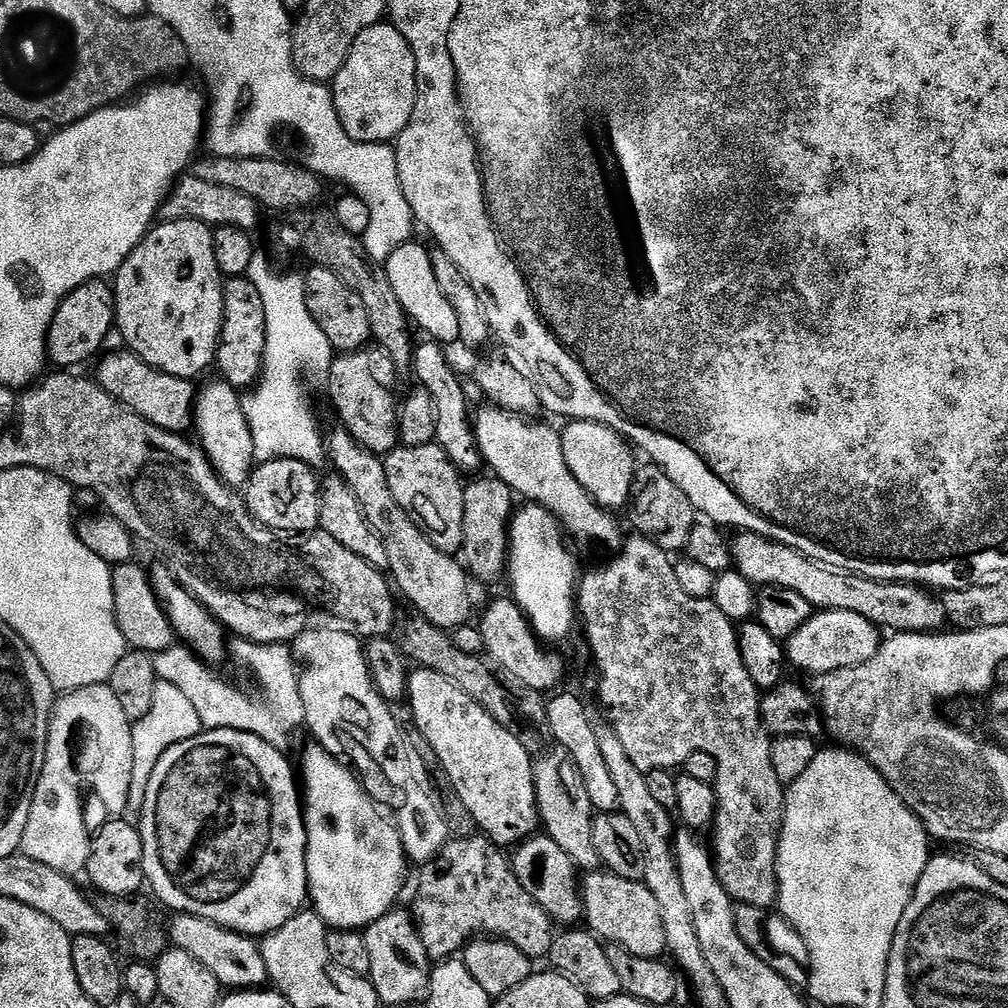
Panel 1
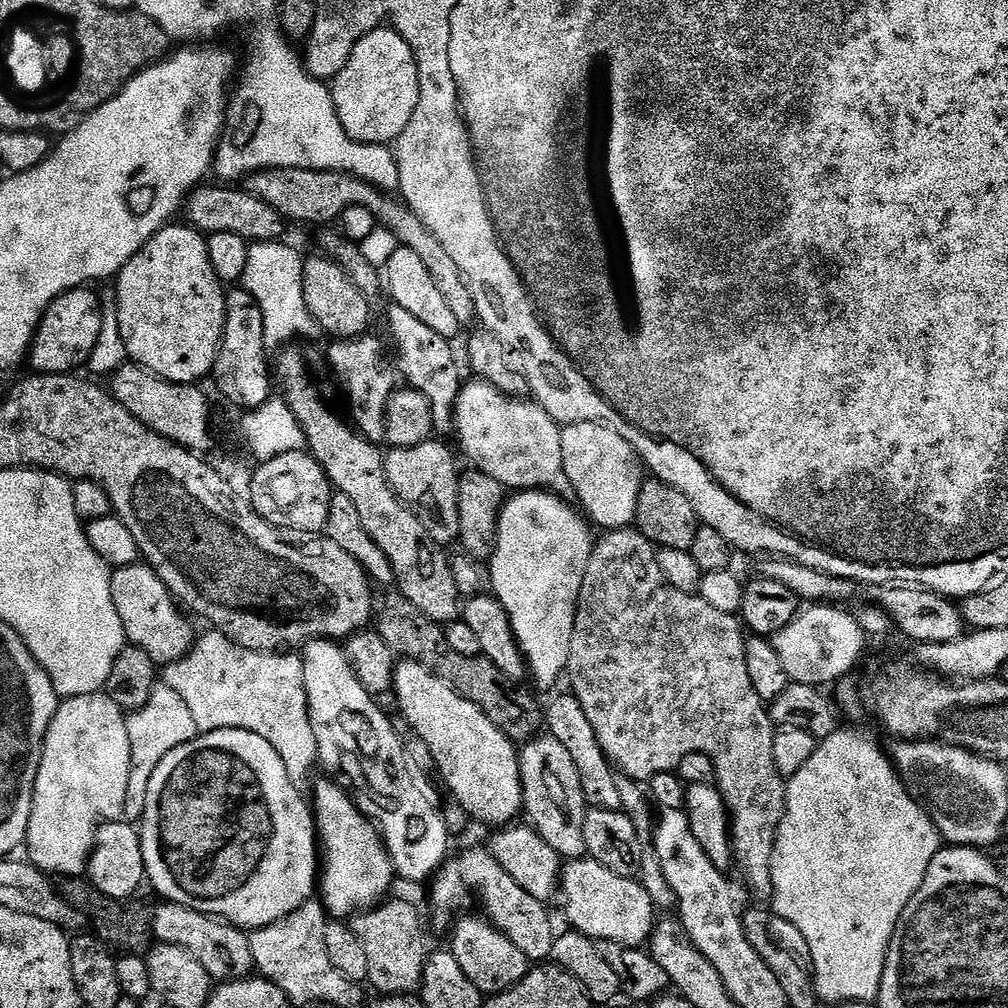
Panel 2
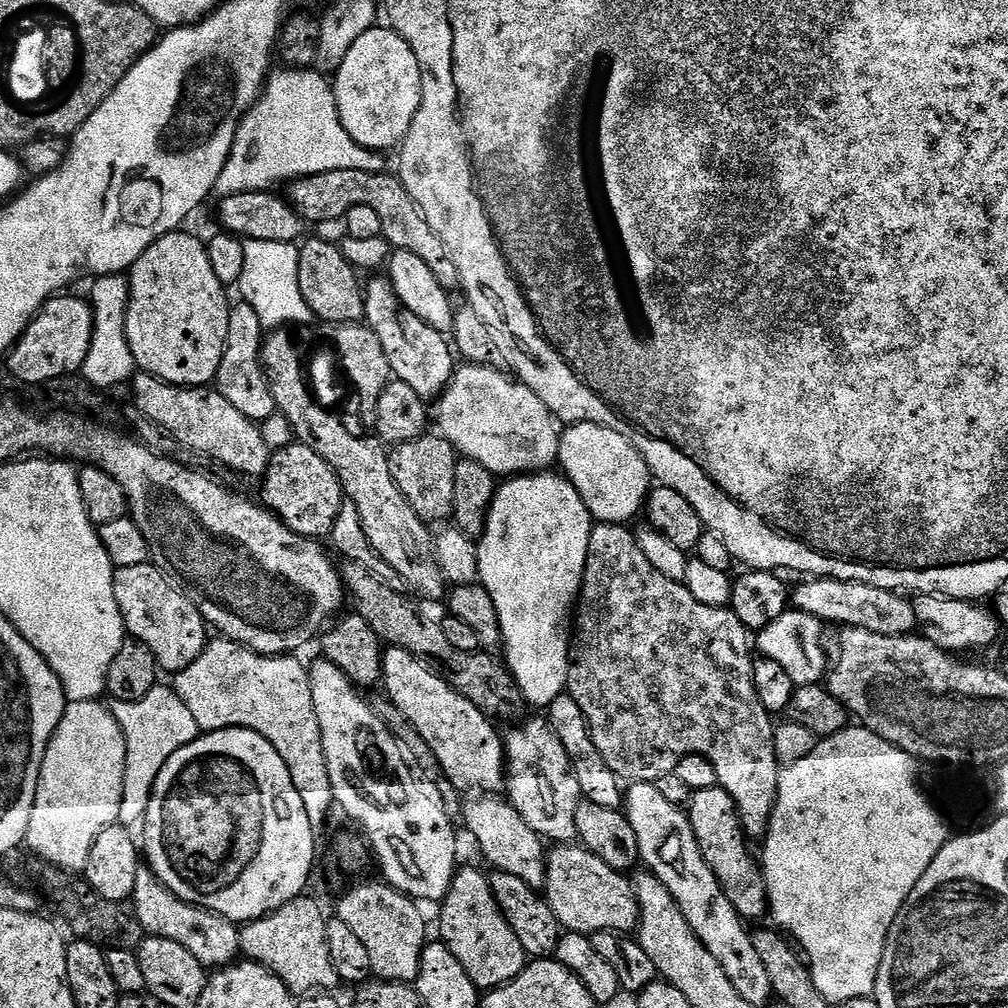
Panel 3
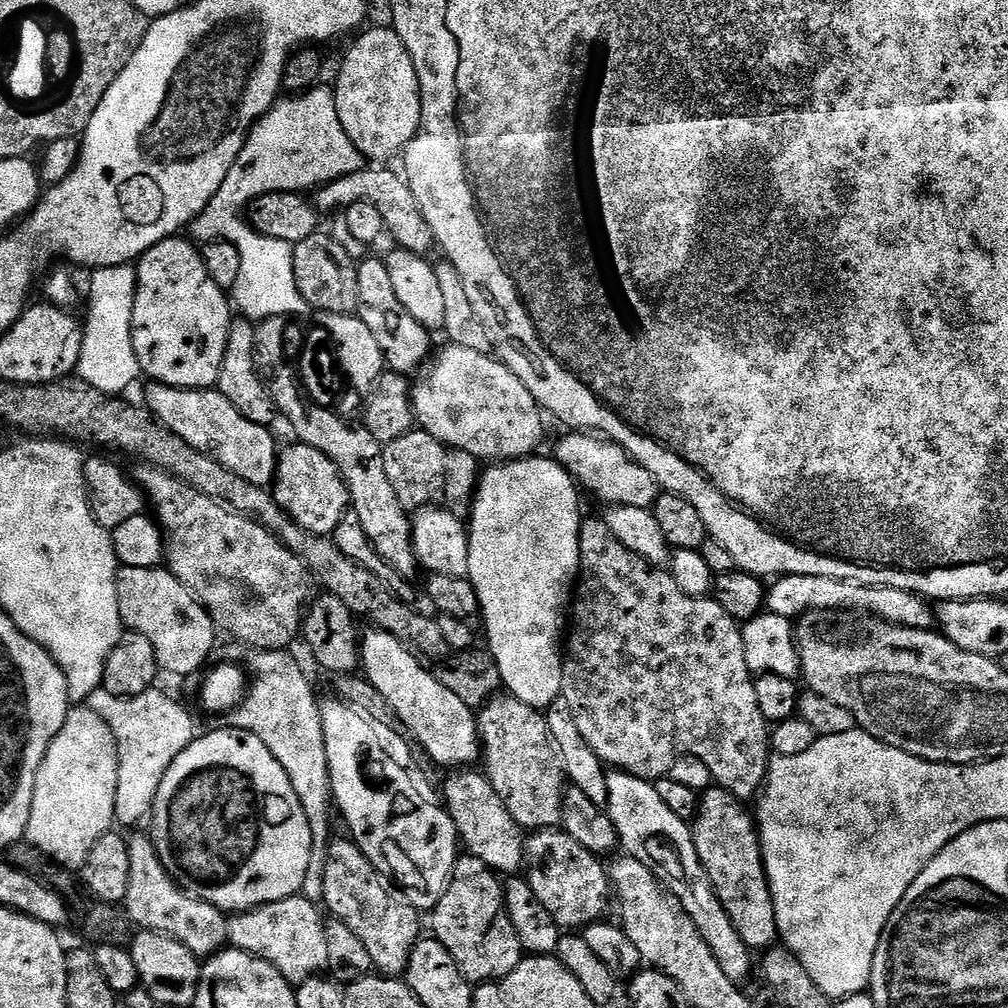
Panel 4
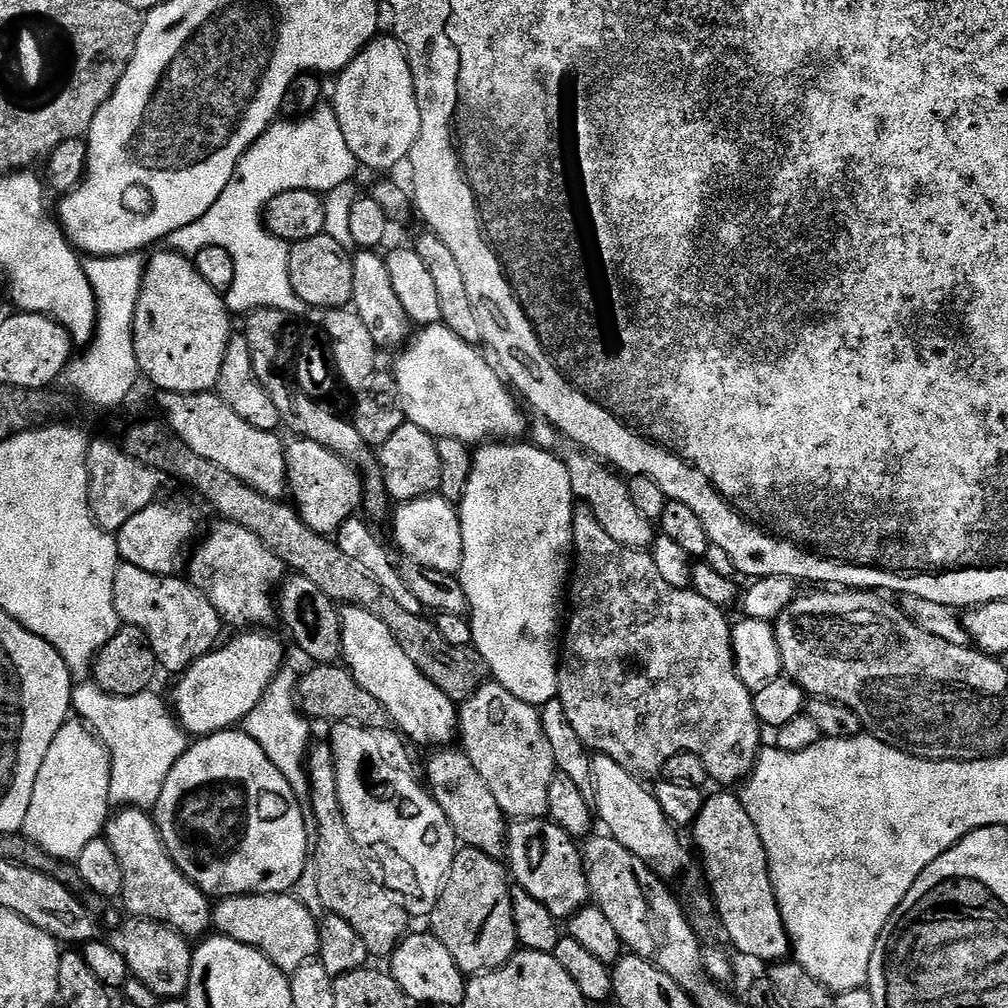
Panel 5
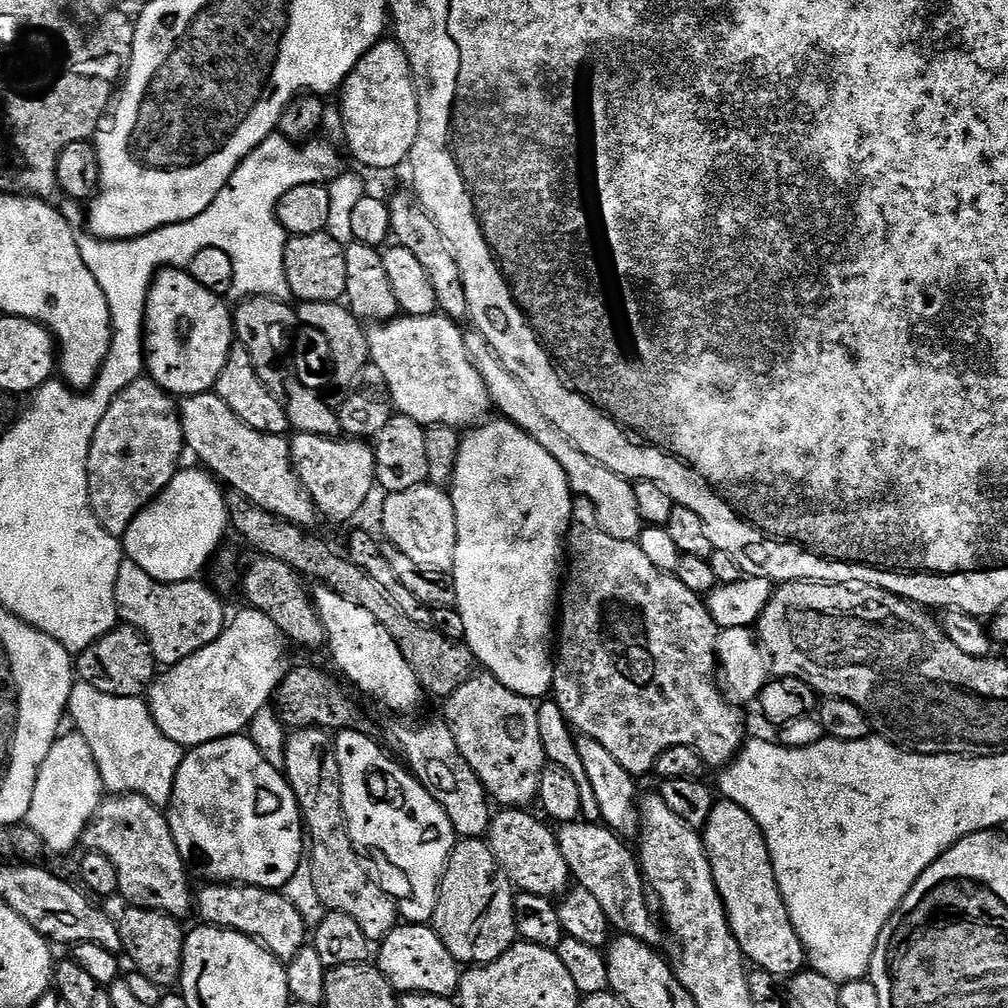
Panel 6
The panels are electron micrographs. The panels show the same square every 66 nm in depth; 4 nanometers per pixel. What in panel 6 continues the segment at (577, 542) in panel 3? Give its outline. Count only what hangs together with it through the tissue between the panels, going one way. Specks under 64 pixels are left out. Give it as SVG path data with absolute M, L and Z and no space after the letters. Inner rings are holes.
M503 418L489 419L471 430L465 431L460 438L460 449L456 464L452 467L450 477L450 495L454 502L454 518L458 522L458 542L454 550L454 566L451 570L452 585L456 587L456 611L462 614L462 626L464 627L463 643L467 644L469 650L477 658L481 665L484 664L487 671L502 686L514 690L520 696L526 696L529 700L536 702L547 697L552 690L552 679L554 678L554 625L558 620L558 601L562 591L562 561L566 556L566 541L568 538L568 527L572 517L572 505L574 493L568 484L566 474L562 466L530 434L526 434L516 424Z

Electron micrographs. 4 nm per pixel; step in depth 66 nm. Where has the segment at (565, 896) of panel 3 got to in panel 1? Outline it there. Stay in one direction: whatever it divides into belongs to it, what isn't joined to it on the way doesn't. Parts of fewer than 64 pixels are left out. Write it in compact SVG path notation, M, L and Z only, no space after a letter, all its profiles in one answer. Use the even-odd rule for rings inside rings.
M592 870L580 885L582 920L601 941L617 944L638 958L651 960L665 955L668 943L662 930L662 914L654 894L639 880L615 876L607 870Z

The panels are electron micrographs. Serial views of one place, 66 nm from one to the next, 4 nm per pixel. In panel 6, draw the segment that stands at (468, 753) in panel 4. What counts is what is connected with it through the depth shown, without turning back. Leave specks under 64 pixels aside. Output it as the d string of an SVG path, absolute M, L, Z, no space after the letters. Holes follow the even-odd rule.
M323 586L315 589L314 603L324 627L326 649L332 655L337 670L358 691L373 696L392 712L412 712L426 700L425 690L418 682L418 674L410 670L402 650L398 650L398 642L390 638L386 626L382 626L378 618L370 614L370 610L362 610L362 606L346 602L346 598Z

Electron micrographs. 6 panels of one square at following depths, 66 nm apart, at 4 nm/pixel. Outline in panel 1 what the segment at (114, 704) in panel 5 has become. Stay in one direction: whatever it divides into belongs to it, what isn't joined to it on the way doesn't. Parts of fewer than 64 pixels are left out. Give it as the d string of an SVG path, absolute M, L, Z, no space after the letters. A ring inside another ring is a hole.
M157 680L154 686L154 706L146 713L146 718L135 721L132 725L132 741L134 742L134 766L130 774L130 794L128 795L128 812L140 814L144 811L146 790L150 787L150 774L154 774L154 766L158 766L158 758L170 750L170 746L178 746L178 742L186 742L199 736L202 729L194 705L170 682Z

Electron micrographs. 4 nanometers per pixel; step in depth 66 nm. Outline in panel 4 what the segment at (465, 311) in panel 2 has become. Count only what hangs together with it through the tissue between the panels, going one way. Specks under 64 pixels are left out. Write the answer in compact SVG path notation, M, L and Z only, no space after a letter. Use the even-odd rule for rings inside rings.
M365 166L354 174L346 174L331 180L329 184L321 184L314 192L316 209L321 214L336 214L366 200L382 214L387 235L396 239L395 247L425 258L431 257L432 248L434 252L437 243L430 230L430 222L426 222L426 214L422 214L422 206L418 206L418 198L414 198L414 190L410 190L407 179L399 171L396 172L391 172L388 166Z

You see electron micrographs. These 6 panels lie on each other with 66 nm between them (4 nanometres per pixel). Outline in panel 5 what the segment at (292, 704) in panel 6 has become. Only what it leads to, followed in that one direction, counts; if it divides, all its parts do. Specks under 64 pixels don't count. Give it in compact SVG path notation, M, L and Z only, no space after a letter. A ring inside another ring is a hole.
M335 664L315 665L297 685L301 712L309 719L328 720L327 722L351 722L380 732L389 727L388 711L372 694L366 692L353 678L347 667Z

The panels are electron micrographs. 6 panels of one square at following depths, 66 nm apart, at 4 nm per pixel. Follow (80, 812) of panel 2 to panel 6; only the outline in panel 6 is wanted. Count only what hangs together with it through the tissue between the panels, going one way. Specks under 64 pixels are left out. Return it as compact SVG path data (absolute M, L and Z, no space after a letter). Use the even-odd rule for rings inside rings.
M61 735L50 754L46 754L46 762L42 762L38 770L38 782L34 786L34 798L30 798L26 821L52 854L68 852L81 843L89 820L106 796L94 754L90 754L90 746L86 746L86 738L71 735Z

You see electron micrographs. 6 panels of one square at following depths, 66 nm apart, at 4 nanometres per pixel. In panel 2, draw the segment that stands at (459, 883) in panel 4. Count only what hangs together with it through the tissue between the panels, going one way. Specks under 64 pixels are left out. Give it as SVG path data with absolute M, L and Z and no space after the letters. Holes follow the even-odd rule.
M480 914L468 915L461 915L453 923L450 929L451 935L453 934L450 951L454 954L458 966L462 966L462 974L466 974L470 982L474 982L481 994L491 998L522 982L522 978L526 978L530 971L530 962L526 954L522 954L522 950L518 950L518 946L514 946L514 942L510 942L510 938L499 932L487 918Z

